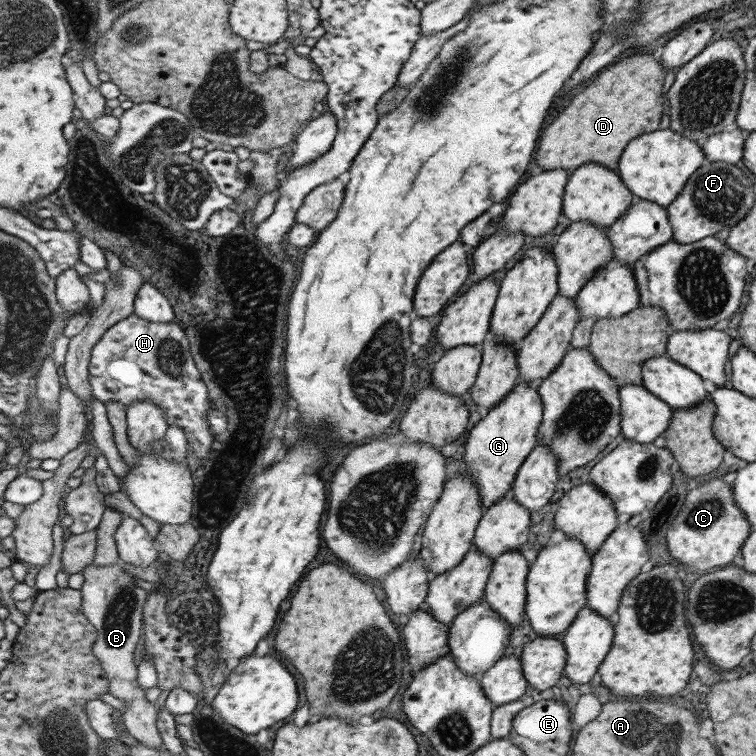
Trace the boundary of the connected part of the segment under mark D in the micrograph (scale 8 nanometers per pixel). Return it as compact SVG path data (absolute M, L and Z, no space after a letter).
M652 54L631 56L631 58L625 58L609 66L609 74L607 70L603 70L585 90L581 90L579 94L571 98L569 106L565 106L563 112L559 112L551 124L547 124L543 134L538 136L537 146L532 154L533 163L541 166L541 170L562 168L569 173L586 162L596 162L605 168L614 170L621 151L629 141L641 134L658 129L657 125L662 116L663 102L665 102L661 95L661 88L667 76L669 75L663 69L661 60L658 62L654 60Z

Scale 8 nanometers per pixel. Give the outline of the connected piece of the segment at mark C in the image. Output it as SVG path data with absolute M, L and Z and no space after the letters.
M713 478L686 494L679 513L667 530L669 555L686 566L687 571L730 565L752 529L745 515L735 506L729 485L725 485L723 479Z

